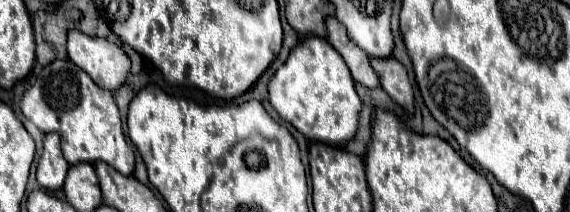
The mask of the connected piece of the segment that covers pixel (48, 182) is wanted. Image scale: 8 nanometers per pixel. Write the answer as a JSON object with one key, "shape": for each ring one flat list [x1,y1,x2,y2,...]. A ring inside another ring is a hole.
{"shape":[[58,133,44,135,44,151,38,161,38,171,36,171,38,183,46,189,52,189,52,191,60,189,64,185,66,171,68,171,68,163,62,157]]}

